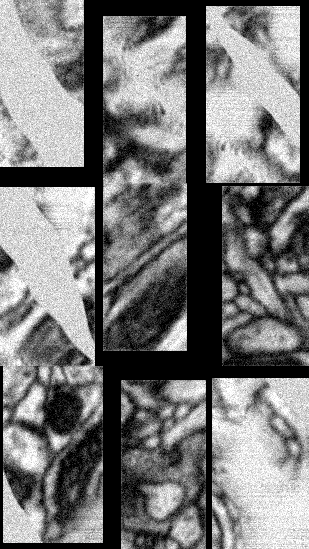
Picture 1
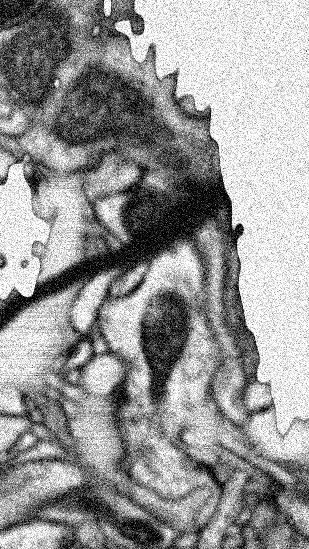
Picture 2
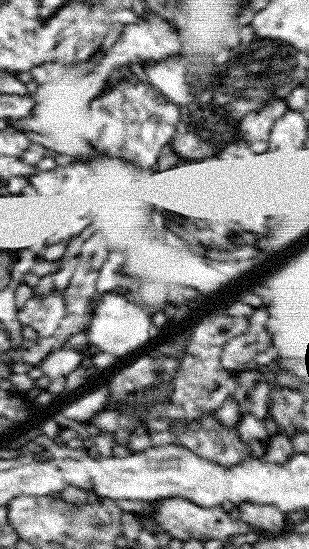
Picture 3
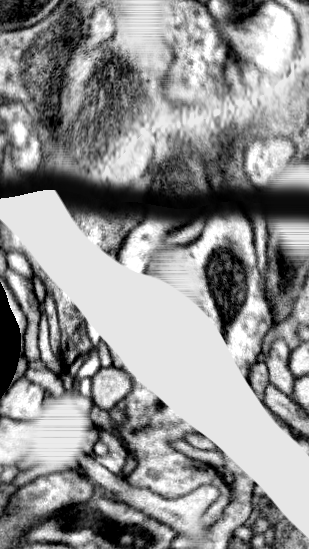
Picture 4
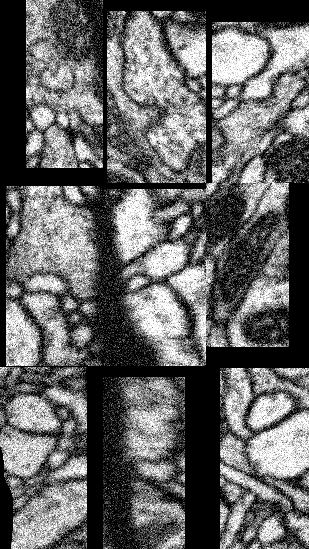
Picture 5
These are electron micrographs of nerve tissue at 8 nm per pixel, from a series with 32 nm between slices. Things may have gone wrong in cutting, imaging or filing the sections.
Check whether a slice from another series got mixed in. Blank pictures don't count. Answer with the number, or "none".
3

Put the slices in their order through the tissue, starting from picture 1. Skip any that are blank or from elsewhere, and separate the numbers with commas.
1, 4, 2, 5

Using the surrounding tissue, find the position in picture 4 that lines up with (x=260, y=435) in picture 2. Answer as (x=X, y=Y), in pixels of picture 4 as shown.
(x=303, y=400)

